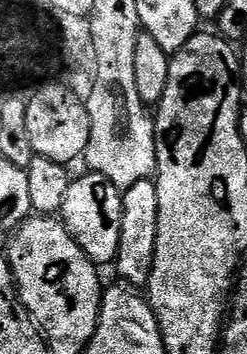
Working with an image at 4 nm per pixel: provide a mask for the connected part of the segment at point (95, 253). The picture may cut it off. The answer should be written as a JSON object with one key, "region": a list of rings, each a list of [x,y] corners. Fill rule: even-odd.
{"region":[[[84,172],[84,175],[73,177],[70,192],[66,192],[66,204],[62,204],[59,217],[70,232],[70,236],[86,252],[86,256],[97,267],[111,267],[118,256],[122,244],[122,212],[124,200],[122,191],[110,184],[106,176]]]}

